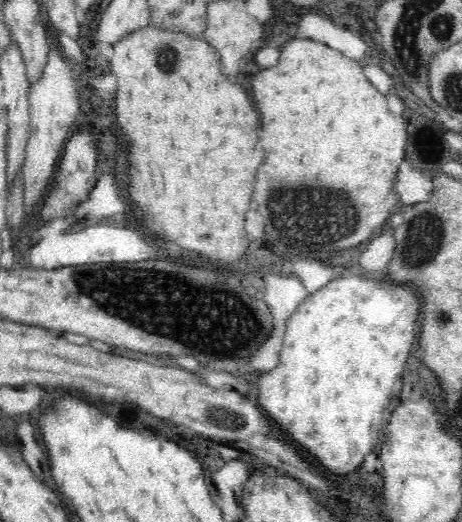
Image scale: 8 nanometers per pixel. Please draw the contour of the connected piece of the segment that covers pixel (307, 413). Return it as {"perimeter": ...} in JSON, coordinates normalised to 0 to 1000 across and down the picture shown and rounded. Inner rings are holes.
{"perimeter":[[[777,529],[729,533],[729,536],[712,540],[708,548],[699,548],[682,563],[673,563],[660,579],[652,579],[647,590],[626,609],[617,651],[613,651],[613,670],[608,670],[608,697],[595,709],[587,709],[578,716],[571,713],[561,722],[561,784],[569,785],[569,793],[578,793],[578,801],[587,801],[587,808],[595,812],[595,822],[608,828],[613,841],[630,843],[647,858],[656,858],[656,866],[665,874],[682,877],[686,889],[708,908],[716,908],[716,912],[760,908],[764,900],[773,900],[781,893],[790,874],[812,858],[812,851],[820,843],[820,828],[825,828],[829,801],[833,801],[833,782],[846,770],[846,751],[855,743],[855,732],[868,720],[868,713],[877,705],[877,693],[890,678],[890,667],[898,659],[898,648],[903,648],[903,636],[898,636],[903,609],[907,609],[907,571],[885,552],[816,552],[816,536],[807,540],[807,536],[777,533]]]}

